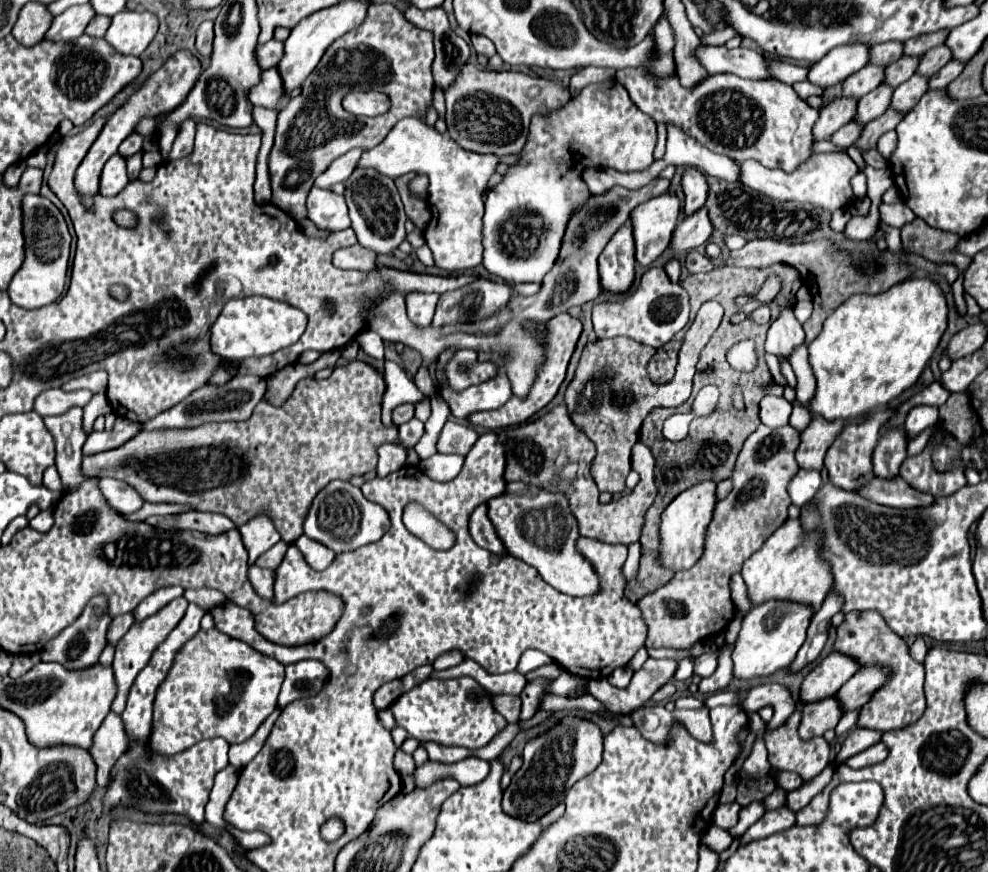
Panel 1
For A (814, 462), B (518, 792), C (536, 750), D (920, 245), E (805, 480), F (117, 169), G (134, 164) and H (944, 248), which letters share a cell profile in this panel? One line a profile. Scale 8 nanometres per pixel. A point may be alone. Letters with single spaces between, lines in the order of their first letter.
A
B C
D H
E
F
G

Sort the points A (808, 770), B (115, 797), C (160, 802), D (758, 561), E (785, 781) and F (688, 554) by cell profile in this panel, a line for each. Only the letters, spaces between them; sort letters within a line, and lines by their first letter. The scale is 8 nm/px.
A
B C
D
E
F

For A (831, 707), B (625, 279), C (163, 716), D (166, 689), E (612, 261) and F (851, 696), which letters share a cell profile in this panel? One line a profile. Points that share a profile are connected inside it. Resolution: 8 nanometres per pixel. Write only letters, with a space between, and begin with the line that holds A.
A
B E
C D
F

